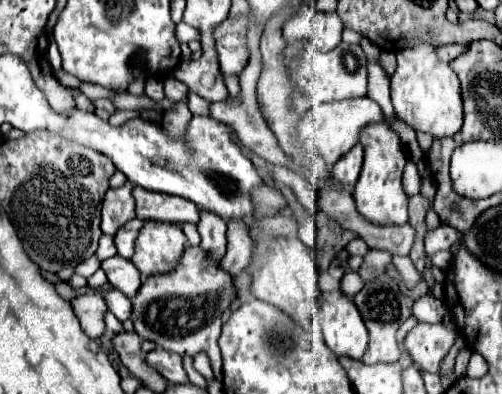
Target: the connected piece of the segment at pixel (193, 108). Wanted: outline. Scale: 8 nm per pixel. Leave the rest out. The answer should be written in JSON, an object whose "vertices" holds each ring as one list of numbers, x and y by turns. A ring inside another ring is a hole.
{"vertices":[[189,91,188,102,188,107,192,114,209,116,210,103,207,101,202,101,202,98,200,96]]}

